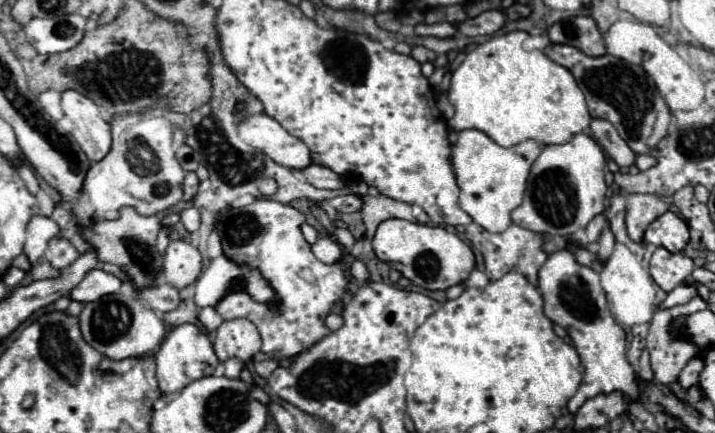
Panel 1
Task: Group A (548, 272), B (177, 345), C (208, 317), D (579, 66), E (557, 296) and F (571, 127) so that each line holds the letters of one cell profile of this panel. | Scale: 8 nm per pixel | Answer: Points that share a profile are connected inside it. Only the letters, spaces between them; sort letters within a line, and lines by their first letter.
A E
B
C
D
F

